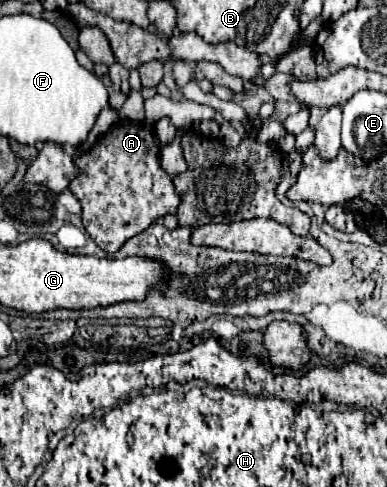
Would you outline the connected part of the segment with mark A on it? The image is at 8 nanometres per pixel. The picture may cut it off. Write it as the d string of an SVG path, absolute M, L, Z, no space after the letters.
M119 120L109 132L105 132L89 152L77 156L75 164L79 166L79 176L69 184L69 190L79 198L83 206L83 226L95 244L105 252L117 252L129 238L141 234L151 224L167 214L177 214L181 196L175 192L171 176L159 164L159 140L143 122Z

